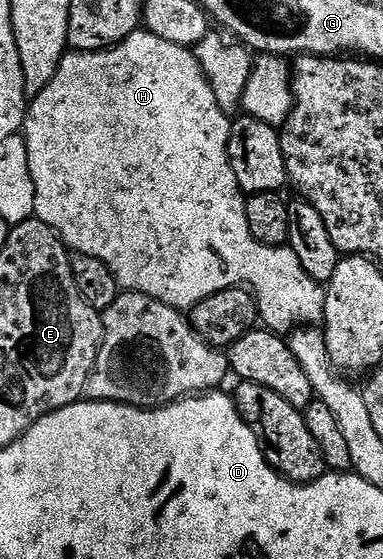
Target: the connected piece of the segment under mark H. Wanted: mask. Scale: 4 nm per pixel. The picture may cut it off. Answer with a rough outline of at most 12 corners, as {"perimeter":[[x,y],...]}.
{"perimeter":[[139,30],[29,101],[34,216],[125,291],[326,288],[248,230],[231,117]]}

